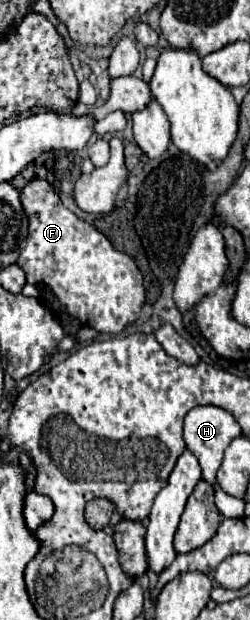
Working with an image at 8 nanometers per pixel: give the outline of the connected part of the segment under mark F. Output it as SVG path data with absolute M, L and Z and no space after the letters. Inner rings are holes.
M34 177L32 181L28 181L28 185L20 193L20 199L30 227L26 247L20 253L22 259L18 259L18 265L22 265L28 283L46 283L72 317L80 319L84 325L94 327L100 333L122 333L128 323L134 323L146 301L146 287L134 259L126 253L116 251L94 225L78 219L70 209L66 209L46 179Z

